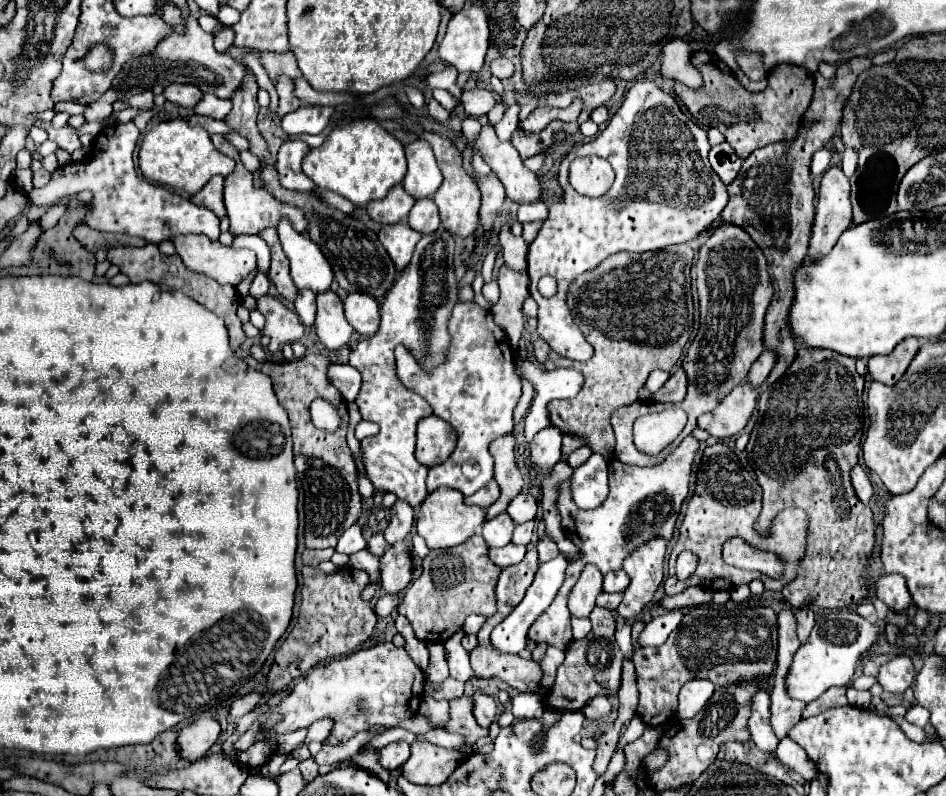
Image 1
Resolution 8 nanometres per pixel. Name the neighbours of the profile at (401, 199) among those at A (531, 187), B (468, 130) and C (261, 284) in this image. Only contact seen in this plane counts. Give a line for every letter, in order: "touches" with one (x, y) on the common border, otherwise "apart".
A: apart
B: apart
C: apart

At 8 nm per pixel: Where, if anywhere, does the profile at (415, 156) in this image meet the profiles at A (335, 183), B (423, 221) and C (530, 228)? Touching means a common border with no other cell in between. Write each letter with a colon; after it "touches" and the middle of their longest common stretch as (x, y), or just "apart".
A: touches (406, 164)
B: touches (423, 197)
C: apart

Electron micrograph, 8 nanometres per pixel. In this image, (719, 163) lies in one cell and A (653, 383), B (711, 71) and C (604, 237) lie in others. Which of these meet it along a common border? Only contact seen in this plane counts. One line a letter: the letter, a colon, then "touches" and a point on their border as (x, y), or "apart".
A: apart
B: touches (734, 150)
C: touches (713, 168)

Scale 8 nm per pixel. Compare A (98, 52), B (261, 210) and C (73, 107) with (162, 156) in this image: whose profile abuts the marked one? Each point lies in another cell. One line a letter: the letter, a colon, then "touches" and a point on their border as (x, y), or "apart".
A: apart
B: touches (224, 154)
C: apart

